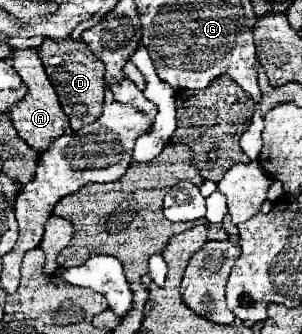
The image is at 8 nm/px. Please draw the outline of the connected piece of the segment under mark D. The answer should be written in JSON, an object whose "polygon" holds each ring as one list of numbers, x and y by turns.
{"polygon":[[45,38,39,48,39,58,45,66,45,72,59,96,63,112,71,120,71,128,79,130,85,124,97,120,103,112,103,94,105,94,105,68,103,62,87,48,87,44,77,40,51,40]]}

